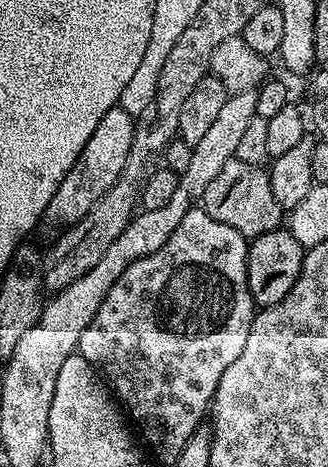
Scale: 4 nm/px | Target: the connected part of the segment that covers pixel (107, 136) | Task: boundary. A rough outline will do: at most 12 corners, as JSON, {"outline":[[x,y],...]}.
{"outline":[[135,118],[99,119],[46,207],[60,227],[83,219],[119,179]]}

